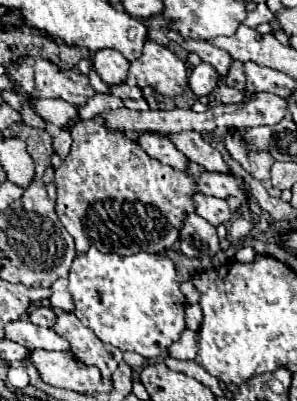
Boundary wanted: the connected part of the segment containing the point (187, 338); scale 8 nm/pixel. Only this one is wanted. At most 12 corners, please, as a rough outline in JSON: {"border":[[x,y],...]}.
{"border":[[186,330],[168,348],[178,360],[194,360],[198,352],[198,332]]}

